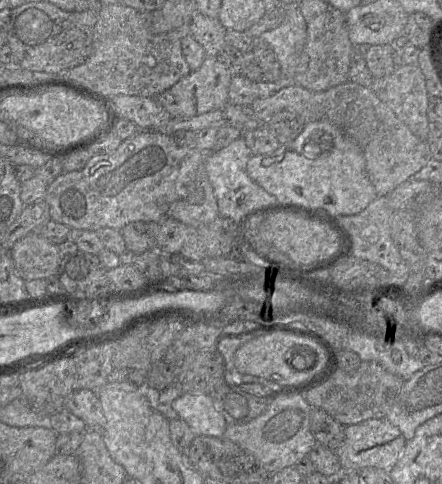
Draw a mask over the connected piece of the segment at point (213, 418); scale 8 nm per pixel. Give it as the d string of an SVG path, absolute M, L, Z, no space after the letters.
M184 393L172 406L196 436L223 437L228 424L210 394Z

